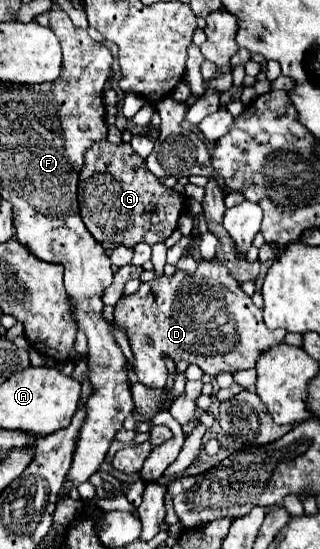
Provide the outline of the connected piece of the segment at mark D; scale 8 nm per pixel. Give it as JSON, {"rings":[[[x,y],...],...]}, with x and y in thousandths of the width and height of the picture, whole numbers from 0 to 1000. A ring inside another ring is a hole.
{"rings":[[[663,475],[619,479],[606,501],[550,494],[544,505],[500,505],[444,515],[413,541],[388,541],[363,552],[356,588],[388,588],[388,596],[413,603],[406,632],[425,650],[425,683],[431,694],[456,705],[513,705],[519,672],[513,654],[500,654],[500,647],[531,647],[550,658],[581,654],[588,661],[613,661],[619,668],[631,668],[644,683],[681,687],[694,676],[738,679],[750,672],[794,672],[806,650],[856,628],[875,628],[894,614],[888,599],[850,603],[825,592],[819,563],[788,552],[788,545],[756,530],[750,515],[738,515],[738,508],[713,501],[706,486],[688,486]]]}

